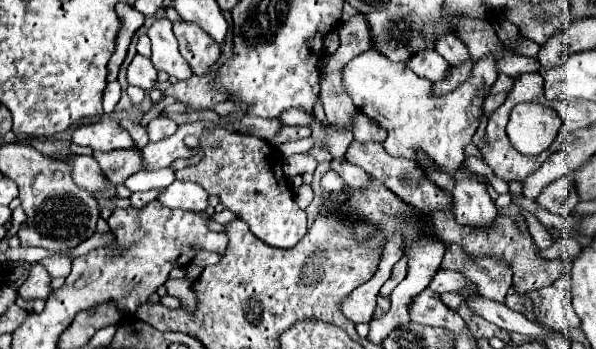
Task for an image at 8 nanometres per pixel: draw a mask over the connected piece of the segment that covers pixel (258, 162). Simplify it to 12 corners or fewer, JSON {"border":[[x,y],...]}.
{"border":[[227,130],[200,140],[201,184],[277,248],[307,214],[269,142]]}

